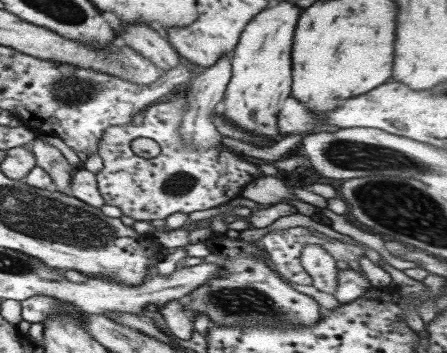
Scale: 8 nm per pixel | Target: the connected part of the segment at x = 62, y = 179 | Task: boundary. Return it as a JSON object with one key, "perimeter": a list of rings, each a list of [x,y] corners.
{"perimeter":[[[33,138],[30,142],[30,151],[34,155],[35,166],[49,175],[56,189],[65,195],[70,194],[70,179],[75,171],[57,148],[44,143],[41,139]]]}

